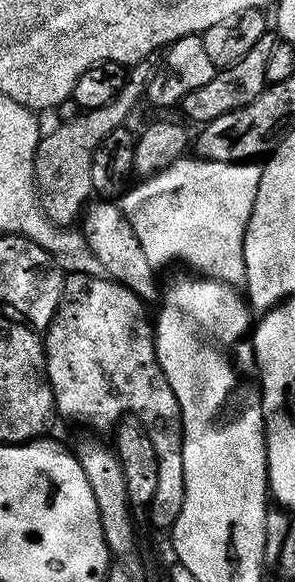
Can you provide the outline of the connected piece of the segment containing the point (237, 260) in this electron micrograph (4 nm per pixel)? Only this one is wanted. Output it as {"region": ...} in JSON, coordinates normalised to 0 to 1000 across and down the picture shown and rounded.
{"region":[[[624,268],[532,301],[481,308],[468,323],[441,321],[407,338],[403,356],[444,381],[458,409],[471,409],[471,423],[485,423],[485,436],[498,436],[498,443],[525,457],[614,445],[685,476],[803,491],[831,479],[831,397],[851,375],[851,361],[864,354],[864,333],[878,326],[888,292],[892,285],[861,277],[756,280]]]}

